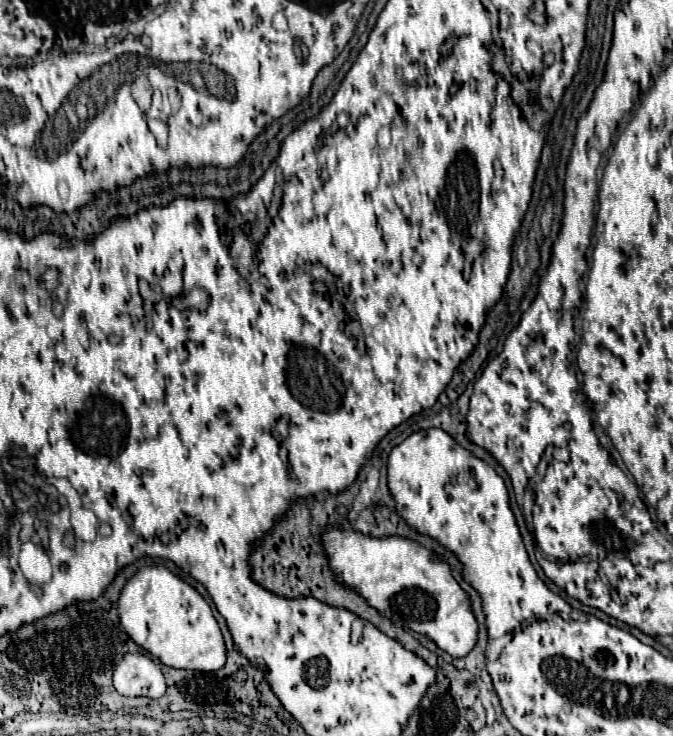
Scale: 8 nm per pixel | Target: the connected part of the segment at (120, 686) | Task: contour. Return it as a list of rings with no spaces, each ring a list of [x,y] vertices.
[[[125,654],[113,672],[113,686],[123,696],[161,698],[167,685],[161,668],[143,654]]]

